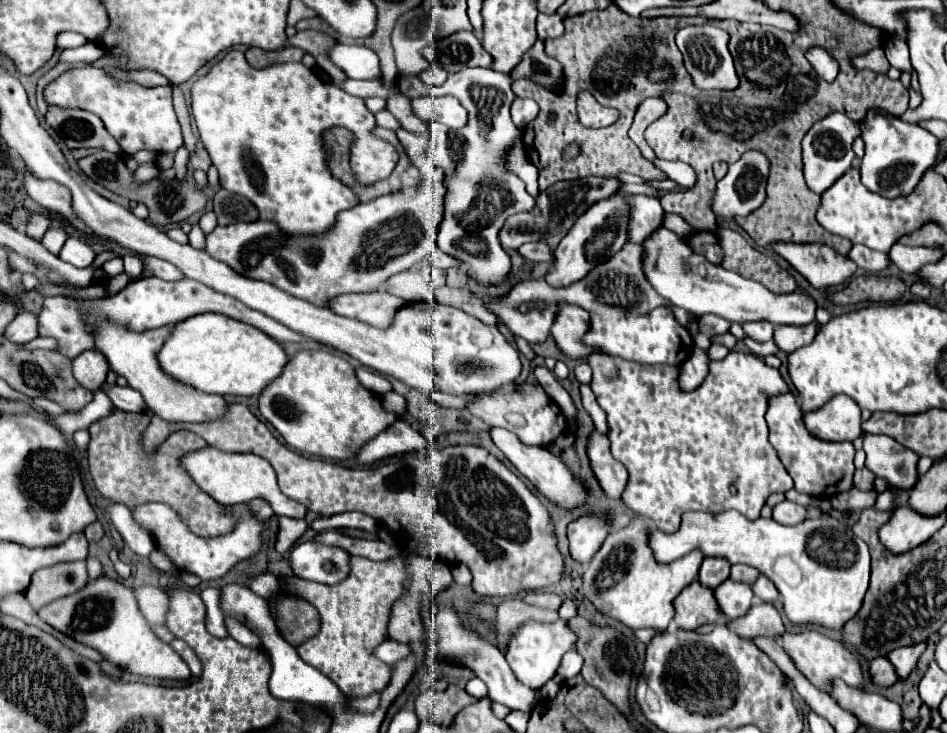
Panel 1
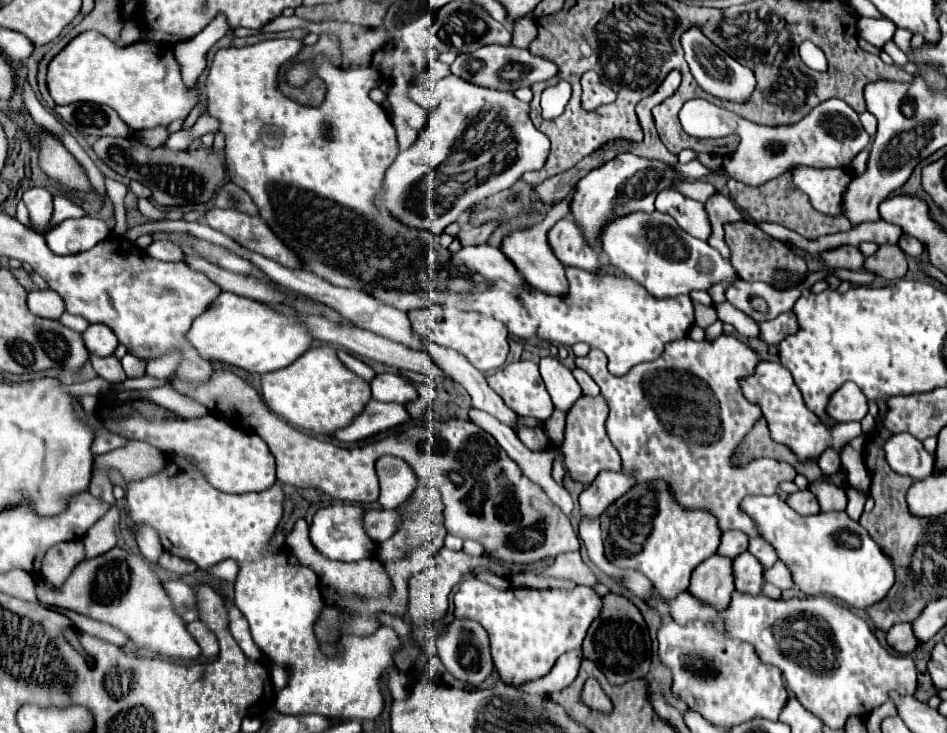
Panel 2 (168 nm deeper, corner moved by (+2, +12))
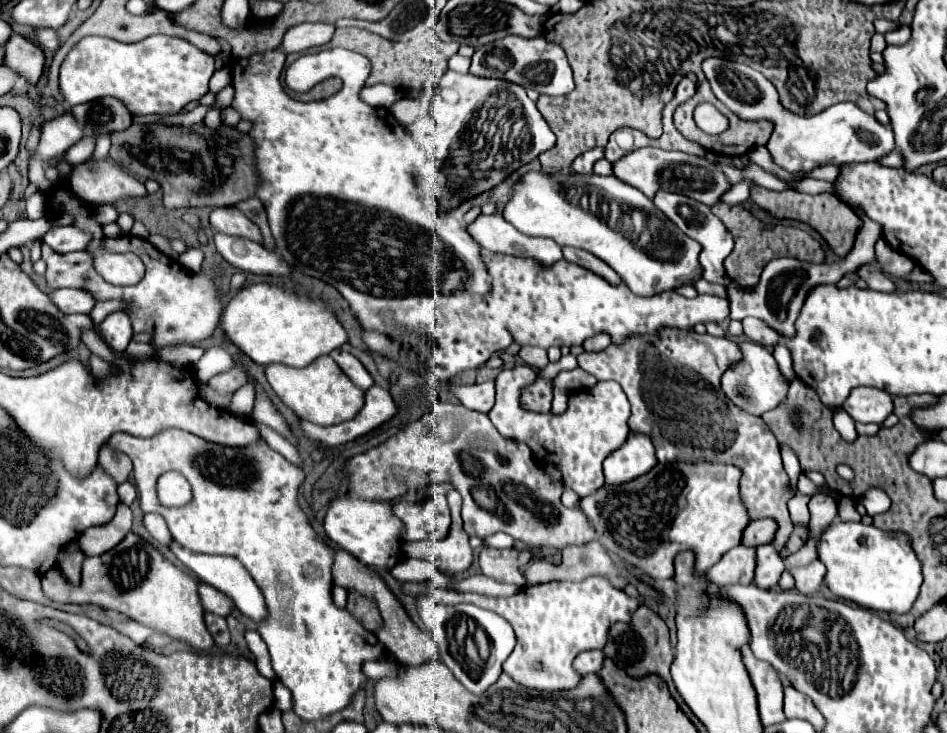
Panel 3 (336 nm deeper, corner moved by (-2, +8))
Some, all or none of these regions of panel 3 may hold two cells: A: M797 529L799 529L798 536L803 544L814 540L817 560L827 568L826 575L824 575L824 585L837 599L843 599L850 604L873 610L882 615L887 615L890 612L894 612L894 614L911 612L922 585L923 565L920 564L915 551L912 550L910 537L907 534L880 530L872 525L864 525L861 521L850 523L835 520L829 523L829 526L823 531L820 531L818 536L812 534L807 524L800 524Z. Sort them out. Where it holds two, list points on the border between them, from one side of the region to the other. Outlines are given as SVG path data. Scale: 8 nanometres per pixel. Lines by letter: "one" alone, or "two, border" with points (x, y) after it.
A: one

